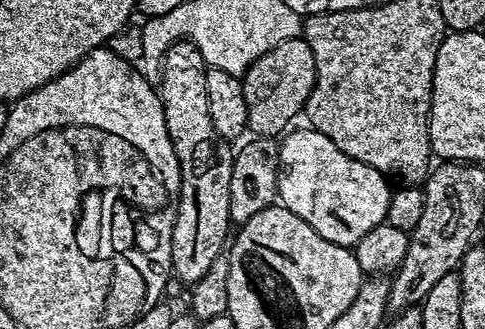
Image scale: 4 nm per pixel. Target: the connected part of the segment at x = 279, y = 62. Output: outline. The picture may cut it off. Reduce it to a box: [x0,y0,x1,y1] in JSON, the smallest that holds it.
[241,37,316,138]

